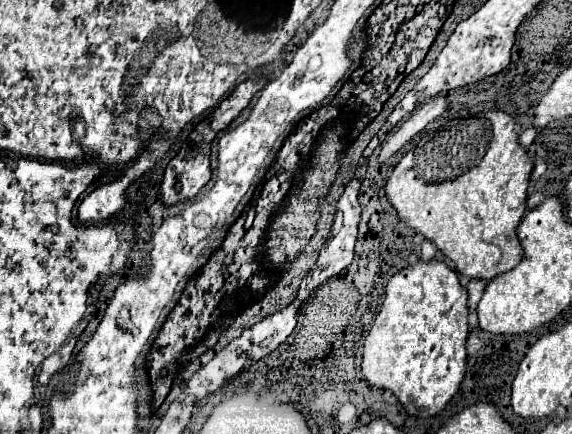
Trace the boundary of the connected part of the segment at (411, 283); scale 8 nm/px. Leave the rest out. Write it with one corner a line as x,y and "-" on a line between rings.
418,259
414,265
408,265
404,269
400,269
386,285
386,299
382,303
382,309
380,313
376,315
376,321
364,341
364,355
362,355
362,375
364,379
372,385
372,387
382,387
382,389
390,389
394,391
394,395
400,399
400,403
404,407
410,409
410,403
420,409
422,417
428,417
428,415
438,415
446,403
456,395
456,391
460,389
462,381
464,381
464,375
466,375
466,339
468,339
468,291
462,287
460,283
460,275
446,265
446,261
442,259
432,259
432,261
422,261

